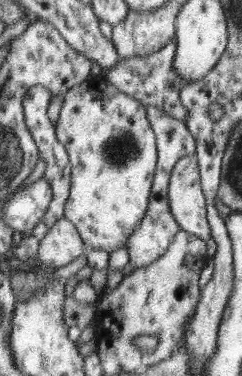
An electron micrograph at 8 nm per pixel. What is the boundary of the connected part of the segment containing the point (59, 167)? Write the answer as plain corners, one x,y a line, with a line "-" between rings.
33,85
23,99
23,109
26,111
26,124
30,127
31,133
34,135
35,144
39,148
39,157
46,162
46,170
42,179
48,181
48,185
54,191
54,199
47,209
46,215
43,217
40,227
31,231
31,235
36,235
41,239
48,228
52,227
59,219
64,217
65,203
67,202
71,187
71,165
69,164
68,154
64,146
57,140
55,134
55,125
49,120
47,109
50,105
52,93
48,88
42,85

